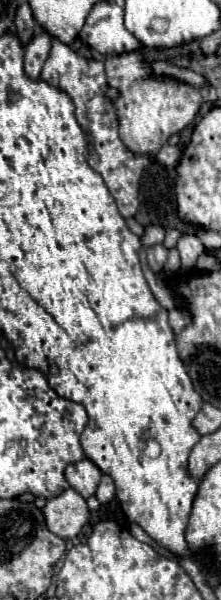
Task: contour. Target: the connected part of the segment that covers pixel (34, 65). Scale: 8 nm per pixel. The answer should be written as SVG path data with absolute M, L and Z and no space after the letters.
M41 30L27 46L25 46L25 74L33 80L39 78L43 62L47 60L49 52L51 52L51 44L53 44L53 36L45 30Z

